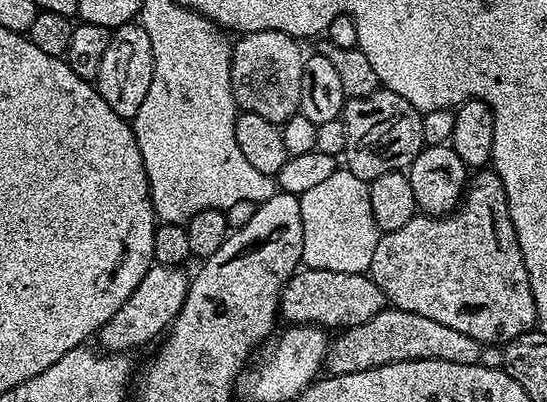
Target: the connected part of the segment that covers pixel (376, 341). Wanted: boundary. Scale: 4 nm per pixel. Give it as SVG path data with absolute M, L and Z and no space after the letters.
M390 306L380 311L371 321L363 321L363 325L344 328L338 339L330 342L325 354L324 370L329 375L346 375L347 373L363 373L367 369L375 369L379 365L391 365L399 361L451 361L451 365L475 365L481 363L483 344L475 341L475 337L467 337L467 333L458 333L440 321L431 321L431 317L419 317L419 313L407 313L398 307Z

